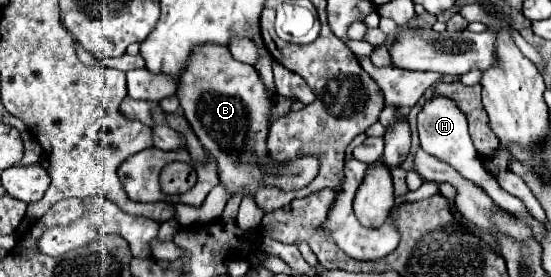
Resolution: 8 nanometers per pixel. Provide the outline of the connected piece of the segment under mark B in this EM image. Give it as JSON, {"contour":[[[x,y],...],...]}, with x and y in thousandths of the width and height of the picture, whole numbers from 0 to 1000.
{"contour":[[[379,155],[379,162],[358,162],[347,184],[339,213],[339,242],[332,249],[328,271],[332,278],[325,278],[321,350],[328,365],[332,415],[343,437],[354,487],[361,495],[368,538],[387,552],[387,567],[394,574],[397,646],[401,661],[408,661],[412,682],[423,682],[423,697],[430,697],[434,682],[445,682],[441,697],[452,704],[466,690],[470,661],[485,661],[485,668],[503,668],[517,690],[535,690],[543,675],[554,675],[575,632],[575,603],[579,603],[575,567],[557,567],[557,574],[510,588],[510,596],[499,596],[488,574],[485,560],[485,466],[488,458],[485,451],[492,437],[492,357],[485,350],[481,307],[474,300],[459,235],[423,213],[412,170]]]}

